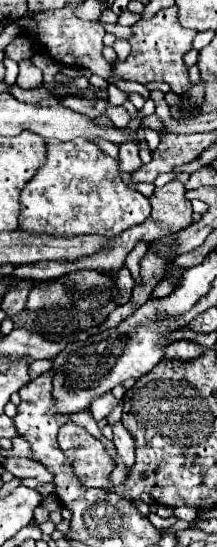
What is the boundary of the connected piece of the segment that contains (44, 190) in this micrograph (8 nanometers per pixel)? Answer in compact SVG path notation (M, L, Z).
M86 139L48 143L46 163L26 183L20 201L22 231L62 237L88 233L116 237L128 227L138 225L150 217L148 199L122 181L118 161L102 153L96 143Z

